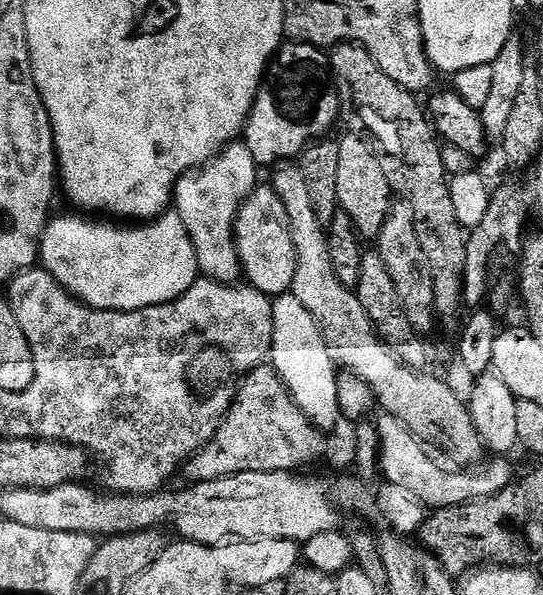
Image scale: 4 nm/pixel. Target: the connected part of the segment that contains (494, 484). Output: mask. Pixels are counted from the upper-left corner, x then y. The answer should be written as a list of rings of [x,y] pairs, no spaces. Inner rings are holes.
[[[381,413],[379,417],[380,419],[375,419],[374,422],[380,437],[379,469],[388,477],[387,481],[391,485],[406,488],[414,497],[420,499],[425,507],[460,506],[464,502],[475,502],[478,498],[488,498],[491,494],[498,493],[513,481],[512,466],[507,462],[509,459],[504,456],[493,457],[491,459],[493,462],[485,461],[473,470],[468,468],[443,470],[431,458],[433,455],[426,449],[425,443],[414,437],[404,427],[402,420],[394,420],[394,416],[386,413]]]

